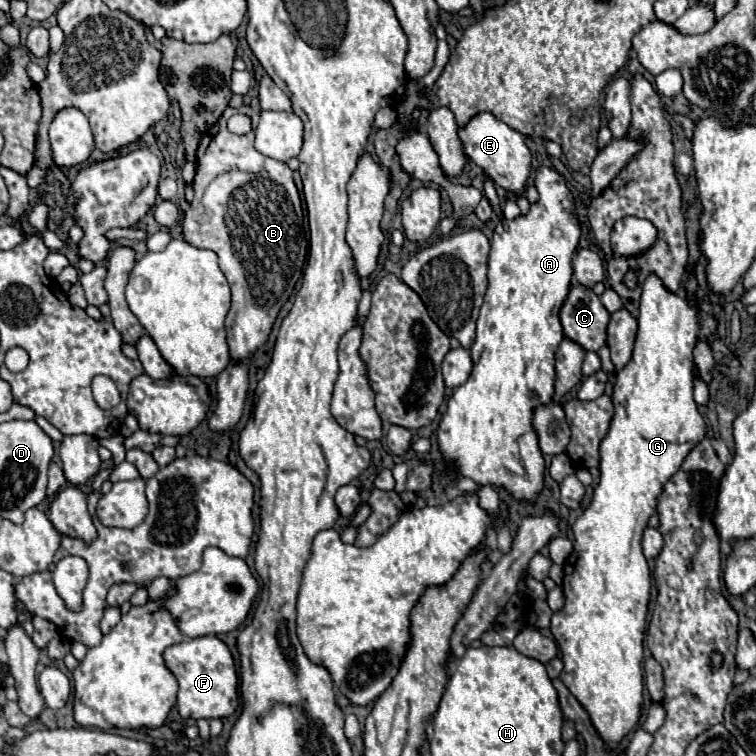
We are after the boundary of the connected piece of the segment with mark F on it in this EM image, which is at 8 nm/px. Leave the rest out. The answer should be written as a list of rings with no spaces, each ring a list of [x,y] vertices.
[[[204,635],[196,639],[186,639],[182,643],[170,645],[164,651],[166,667],[178,679],[178,713],[182,719],[222,719],[230,717],[238,709],[238,675],[236,663],[226,647],[216,635]]]

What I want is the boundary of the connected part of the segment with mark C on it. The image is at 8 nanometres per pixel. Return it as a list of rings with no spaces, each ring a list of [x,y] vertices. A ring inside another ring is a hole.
[[[574,281],[560,309],[564,335],[578,343],[584,351],[598,351],[606,345],[608,319],[610,313],[600,303],[598,295]]]

